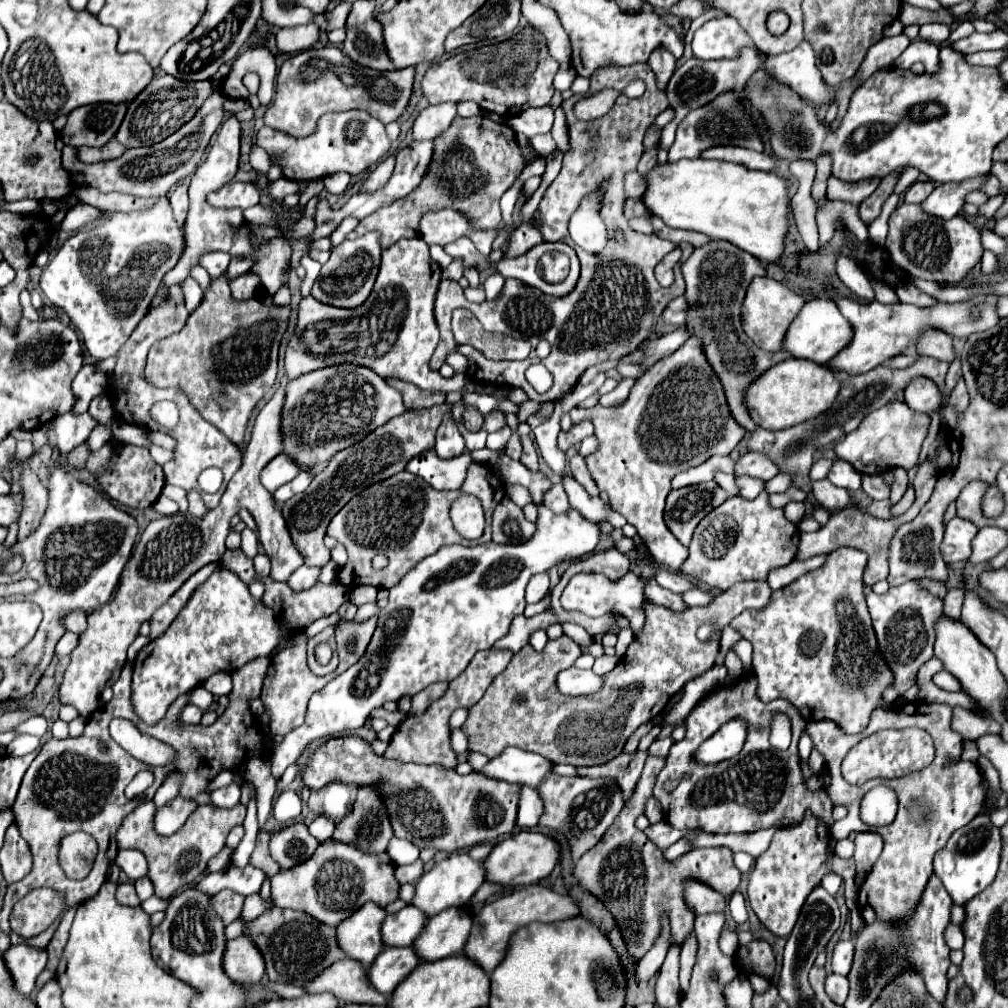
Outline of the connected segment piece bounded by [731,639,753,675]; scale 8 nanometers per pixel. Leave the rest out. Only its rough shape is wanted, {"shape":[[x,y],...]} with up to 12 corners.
{"shape":[[741,639],[731,646],[743,664],[742,675],[752,670],[752,645]]}

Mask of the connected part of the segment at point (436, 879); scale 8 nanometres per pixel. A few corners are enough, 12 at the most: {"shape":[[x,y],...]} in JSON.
{"shape":[[452,853],[416,883],[428,917],[464,907],[486,881],[482,861]]}

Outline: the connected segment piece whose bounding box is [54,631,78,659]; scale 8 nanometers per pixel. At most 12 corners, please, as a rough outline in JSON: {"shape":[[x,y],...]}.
{"shape":[[64,633],[56,645],[56,659],[68,655],[76,643],[78,635]]}

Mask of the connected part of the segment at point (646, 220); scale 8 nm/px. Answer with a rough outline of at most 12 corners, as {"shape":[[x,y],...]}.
{"shape":[[634,217],[630,227],[640,233],[652,233],[650,217]]}

